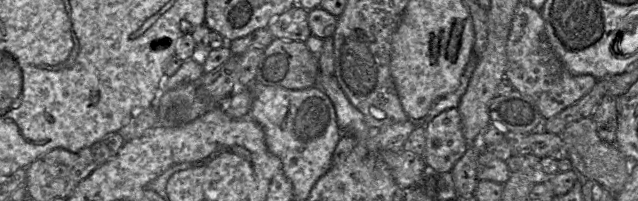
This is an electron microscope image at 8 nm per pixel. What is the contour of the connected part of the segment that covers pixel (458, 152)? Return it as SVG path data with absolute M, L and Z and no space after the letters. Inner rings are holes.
M457 108L442 111L424 125L423 159L432 173L450 172L468 148Z

